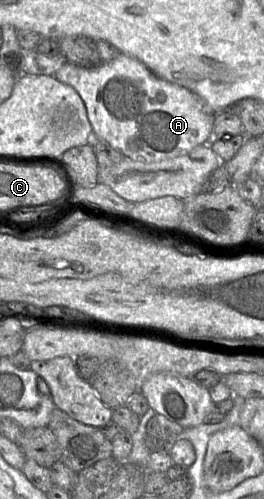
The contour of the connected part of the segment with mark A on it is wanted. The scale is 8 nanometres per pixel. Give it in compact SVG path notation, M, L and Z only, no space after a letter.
M124 53L93 68L65 62L54 76L73 87L82 98L95 138L107 142L131 160L155 162L175 158L212 139L216 113L209 111L203 101L189 89L164 80L141 61Z

